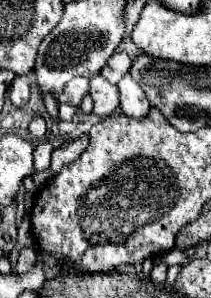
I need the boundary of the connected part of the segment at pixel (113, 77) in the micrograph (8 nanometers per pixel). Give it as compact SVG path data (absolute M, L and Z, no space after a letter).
M114 53L112 59L104 65L100 75L110 83L118 83L128 73L130 67L132 67L132 57L128 57L126 53Z

